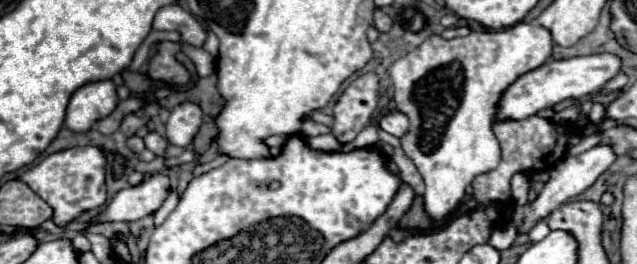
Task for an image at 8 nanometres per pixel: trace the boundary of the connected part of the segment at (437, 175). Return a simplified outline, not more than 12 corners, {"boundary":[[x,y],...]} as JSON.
{"boundary":[[549,30],[431,36],[391,64],[401,146],[445,218],[501,160],[497,102]]}

